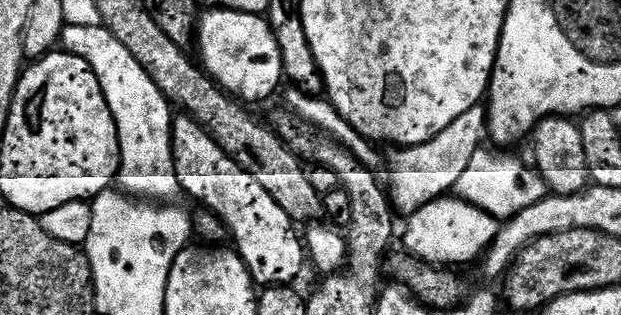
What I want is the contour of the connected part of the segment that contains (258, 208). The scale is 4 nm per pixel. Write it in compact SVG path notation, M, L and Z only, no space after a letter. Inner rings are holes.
M179 114L171 122L171 153L175 159L175 173L180 189L187 192L206 211L218 216L229 233L234 251L245 262L252 280L259 286L291 286L303 272L305 264L305 244L295 233L296 225L269 198L264 188L245 174L210 134L192 116Z

